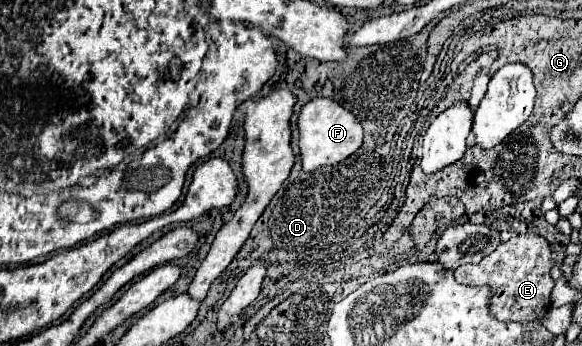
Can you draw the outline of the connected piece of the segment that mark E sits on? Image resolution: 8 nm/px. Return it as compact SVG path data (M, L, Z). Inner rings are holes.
M527 233L527 235L515 235L507 243L501 243L491 255L487 255L481 263L477 265L461 265L455 271L455 279L465 285L491 285L493 297L491 297L491 313L501 319L501 321L531 321L541 317L549 309L549 297L553 289L553 279L549 275L553 261L553 253L549 249L549 243L545 237L537 233Z

